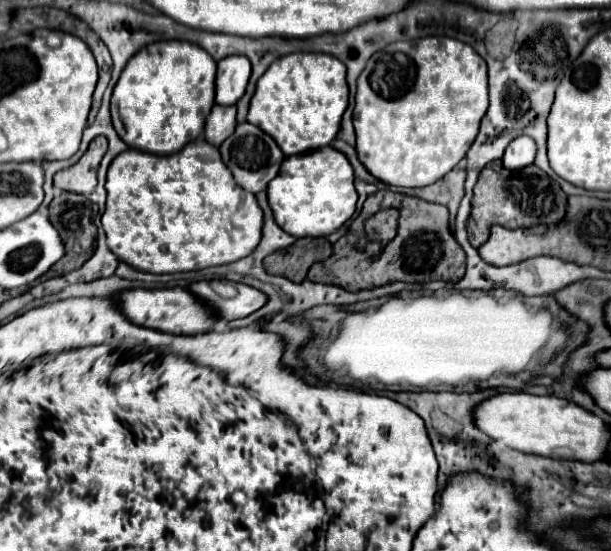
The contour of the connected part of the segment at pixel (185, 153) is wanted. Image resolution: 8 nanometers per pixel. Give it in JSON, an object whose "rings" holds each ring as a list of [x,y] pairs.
{"rings":[[[195,141],[173,155],[149,155],[129,149],[117,155],[107,171],[107,205],[103,213],[103,229],[109,249],[127,265],[145,273],[181,273],[213,265],[233,263],[249,255],[263,227],[263,213],[253,193],[243,191],[231,171],[223,165],[219,149],[207,141]]]}

